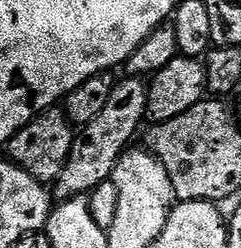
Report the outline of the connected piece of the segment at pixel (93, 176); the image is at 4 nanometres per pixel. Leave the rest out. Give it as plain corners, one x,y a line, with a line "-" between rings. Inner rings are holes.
125,77
118,80
117,85
107,98
103,112
92,123
80,126
79,132
73,138
73,150
58,175
55,188
56,196
61,199
88,195
99,183
110,180
115,163
126,149
130,148
133,136
146,120
147,95
149,90
146,82
139,77

